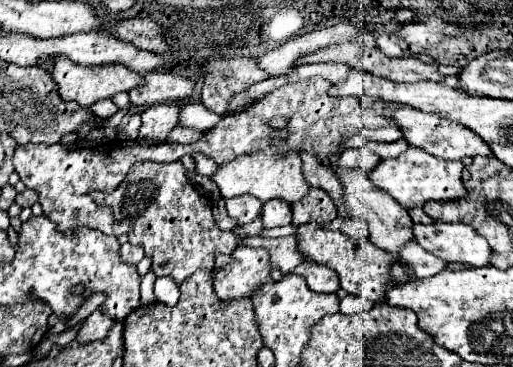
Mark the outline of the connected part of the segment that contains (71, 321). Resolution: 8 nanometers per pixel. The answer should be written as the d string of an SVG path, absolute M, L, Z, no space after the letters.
M93 294L79 309L73 317L69 318L67 321L69 329L74 327L77 323L88 317L95 309L97 309L105 301L105 295L103 294Z

